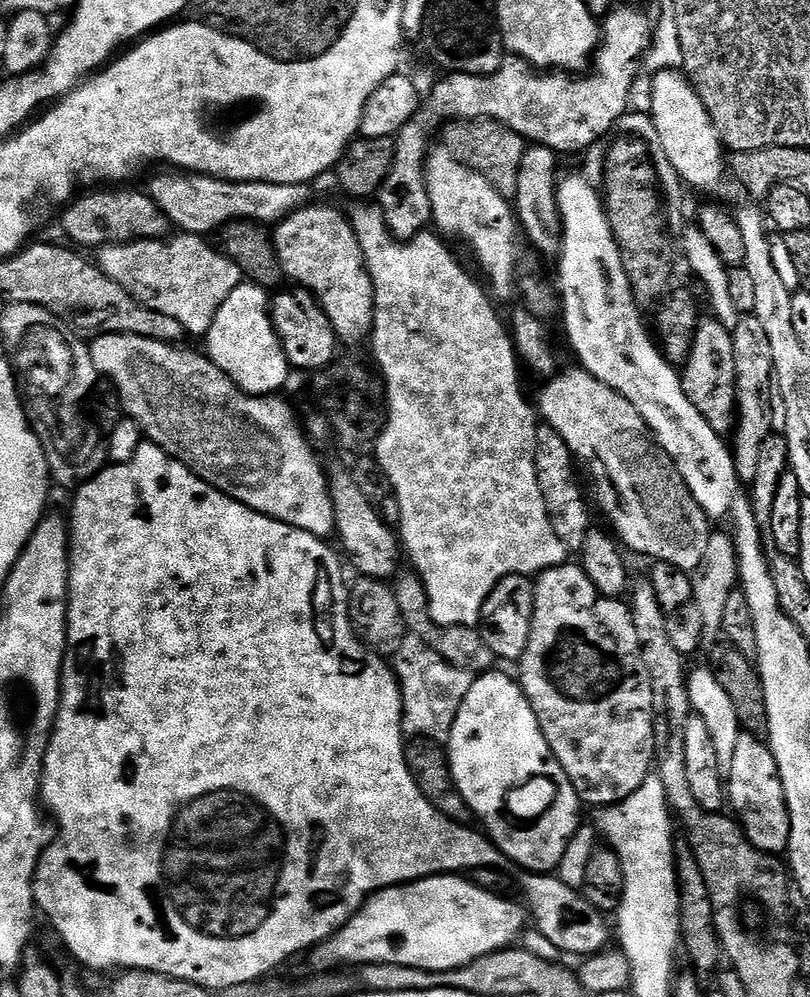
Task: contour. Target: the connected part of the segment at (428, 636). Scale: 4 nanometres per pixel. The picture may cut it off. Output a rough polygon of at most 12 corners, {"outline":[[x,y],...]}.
{"outline":[[415,571],[394,580],[405,629],[450,666],[493,671],[480,631],[433,622]]}

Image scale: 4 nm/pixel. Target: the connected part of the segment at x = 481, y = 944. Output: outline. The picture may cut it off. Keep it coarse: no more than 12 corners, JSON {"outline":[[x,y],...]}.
{"outline":[[460,874],[372,893],[320,970],[458,970],[511,948],[515,899]]}

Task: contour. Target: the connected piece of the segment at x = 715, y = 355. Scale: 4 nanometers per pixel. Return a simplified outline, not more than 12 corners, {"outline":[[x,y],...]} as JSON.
{"outline":[[701,319],[682,365],[686,398],[715,432],[736,423],[734,342]]}

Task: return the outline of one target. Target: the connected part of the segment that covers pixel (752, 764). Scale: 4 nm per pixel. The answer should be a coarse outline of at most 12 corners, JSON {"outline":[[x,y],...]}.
{"outline":[[741,731],[726,796],[744,835],[787,849],[788,817],[776,759]]}

